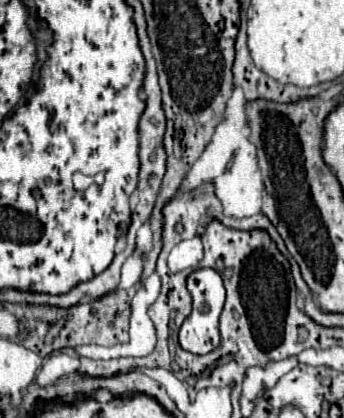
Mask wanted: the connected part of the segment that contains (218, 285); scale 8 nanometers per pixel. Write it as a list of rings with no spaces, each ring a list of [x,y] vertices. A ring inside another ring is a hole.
[[[195,269],[187,277],[187,289],[193,295],[193,311],[191,315],[183,321],[179,329],[179,345],[196,355],[205,355],[213,351],[219,345],[219,315],[225,303],[225,289],[223,289],[223,279],[215,269]]]

